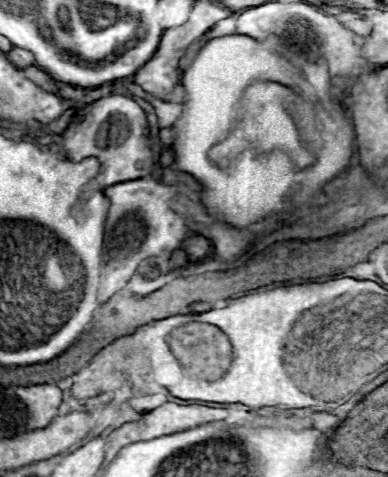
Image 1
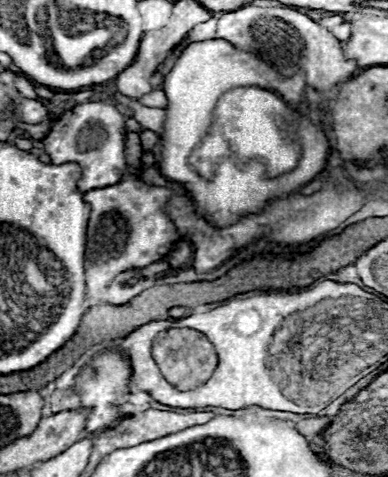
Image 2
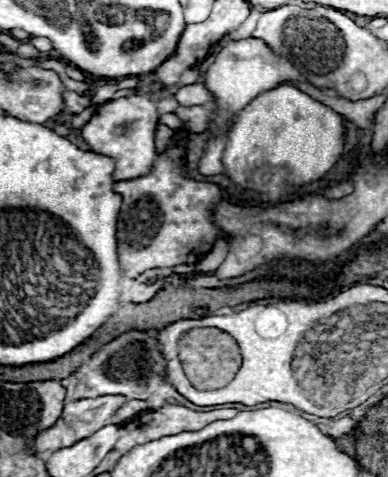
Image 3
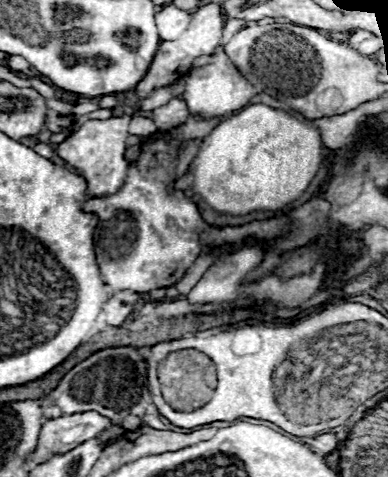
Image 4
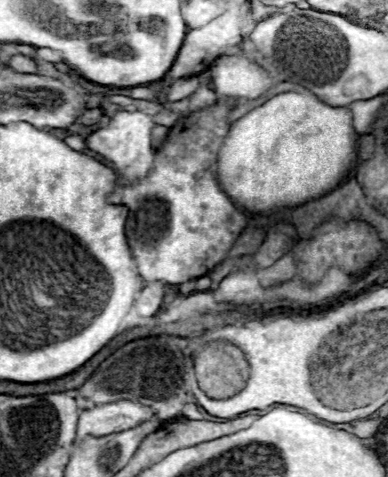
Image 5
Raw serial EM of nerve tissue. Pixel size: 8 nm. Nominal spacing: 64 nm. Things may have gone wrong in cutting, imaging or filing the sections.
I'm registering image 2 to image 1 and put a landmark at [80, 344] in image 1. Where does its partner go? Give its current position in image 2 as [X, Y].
[61, 350]

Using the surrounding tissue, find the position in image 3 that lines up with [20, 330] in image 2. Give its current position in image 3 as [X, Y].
[45, 319]

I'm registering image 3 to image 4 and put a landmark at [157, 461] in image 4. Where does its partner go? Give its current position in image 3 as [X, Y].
[179, 442]

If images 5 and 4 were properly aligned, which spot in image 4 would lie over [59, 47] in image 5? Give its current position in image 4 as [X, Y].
[33, 54]

